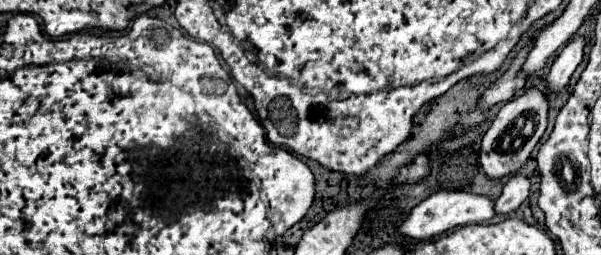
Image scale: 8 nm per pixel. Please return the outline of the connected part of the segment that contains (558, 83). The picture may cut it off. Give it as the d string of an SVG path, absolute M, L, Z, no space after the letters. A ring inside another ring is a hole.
M572 39L562 53L556 57L556 61L552 63L552 69L546 77L546 89L548 91L562 91L568 87L572 73L576 71L576 67L582 61L582 49L584 49L584 39Z

